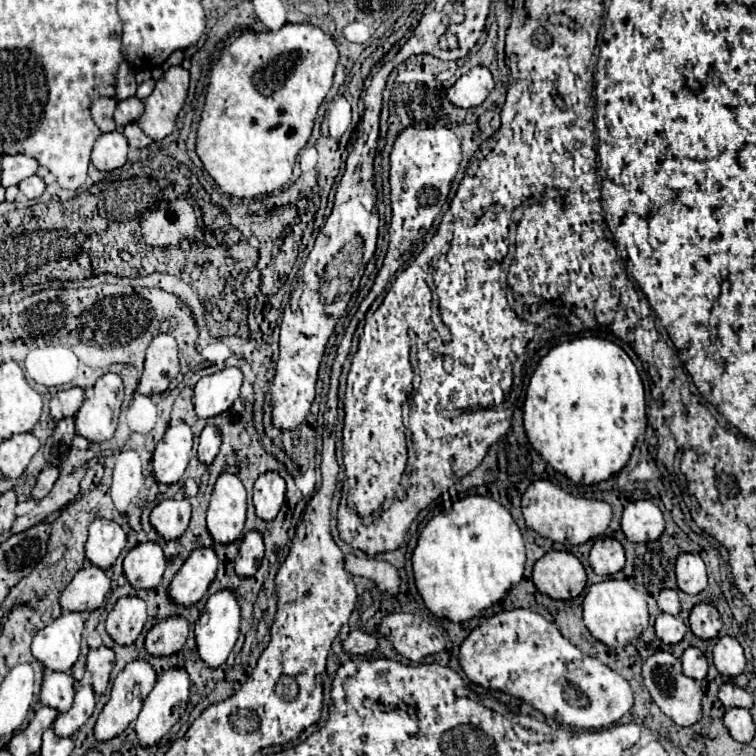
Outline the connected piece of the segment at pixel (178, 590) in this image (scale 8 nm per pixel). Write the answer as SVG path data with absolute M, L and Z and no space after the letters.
M206 547L194 549L190 557L184 561L184 565L178 569L174 579L170 581L168 597L182 607L198 603L206 595L212 579L216 577L216 569L218 557L214 549Z

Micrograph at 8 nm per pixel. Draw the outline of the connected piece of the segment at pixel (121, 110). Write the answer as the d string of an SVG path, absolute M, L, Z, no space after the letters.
M128 97L124 101L118 101L116 113L114 113L114 123L116 123L116 127L126 127L128 123L134 123L142 113L144 113L144 103L136 97Z

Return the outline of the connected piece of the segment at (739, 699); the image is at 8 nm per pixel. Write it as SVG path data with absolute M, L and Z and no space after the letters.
M724 683L720 687L718 699L722 701L724 707L742 707L742 709L752 707L752 695L746 689L740 689L738 685L732 685L732 683Z

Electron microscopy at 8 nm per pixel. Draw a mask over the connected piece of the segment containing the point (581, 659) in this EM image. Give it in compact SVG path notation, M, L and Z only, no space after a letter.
M530 609L502 611L478 625L460 645L458 661L472 683L518 697L562 725L608 727L632 709L634 697L626 679L584 655L550 621Z

